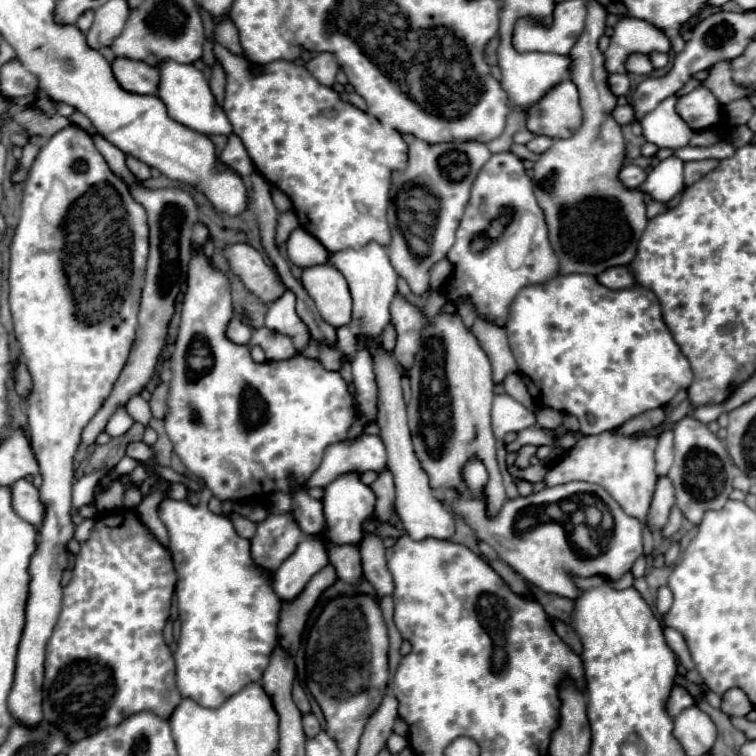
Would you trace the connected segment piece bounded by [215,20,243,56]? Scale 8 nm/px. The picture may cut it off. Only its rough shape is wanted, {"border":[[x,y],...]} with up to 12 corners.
{"border":[[231,20],[215,26],[219,44],[241,56],[237,28]]}

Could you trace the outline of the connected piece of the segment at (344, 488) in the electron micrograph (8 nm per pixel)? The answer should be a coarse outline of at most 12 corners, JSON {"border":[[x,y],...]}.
{"border":[[357,474],[325,486],[327,540],[357,544],[375,496]]}

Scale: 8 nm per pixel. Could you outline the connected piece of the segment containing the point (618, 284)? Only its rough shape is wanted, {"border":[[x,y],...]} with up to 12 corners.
{"border":[[627,266],[607,268],[597,276],[609,290],[621,290],[635,284]]}

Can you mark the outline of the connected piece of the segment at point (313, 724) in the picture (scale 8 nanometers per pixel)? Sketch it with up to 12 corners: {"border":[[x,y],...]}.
{"border":[[313,714],[303,716],[307,738],[315,738],[321,726]]}

